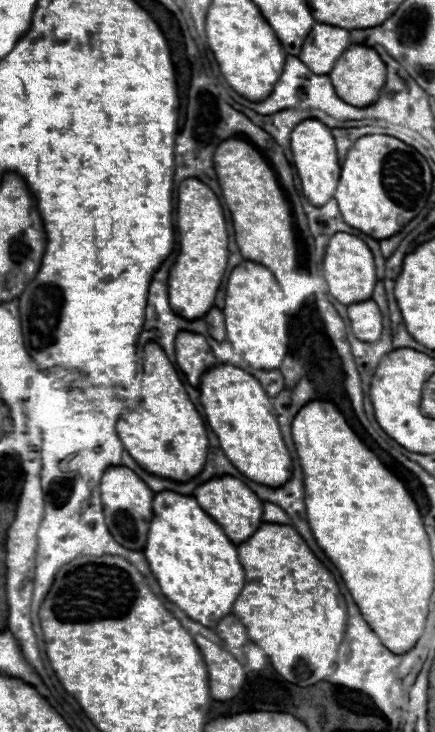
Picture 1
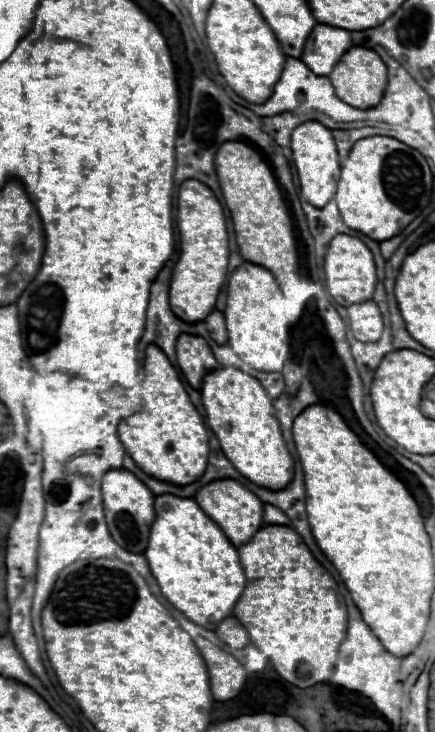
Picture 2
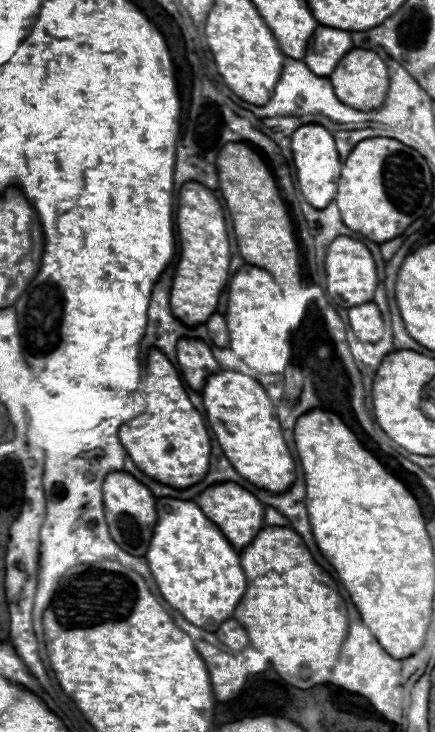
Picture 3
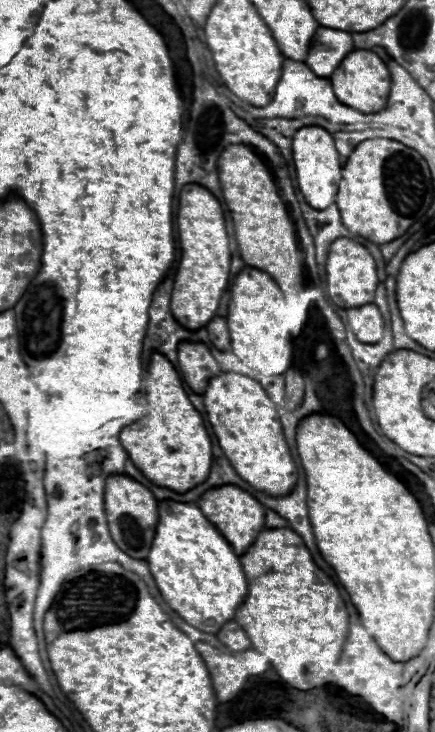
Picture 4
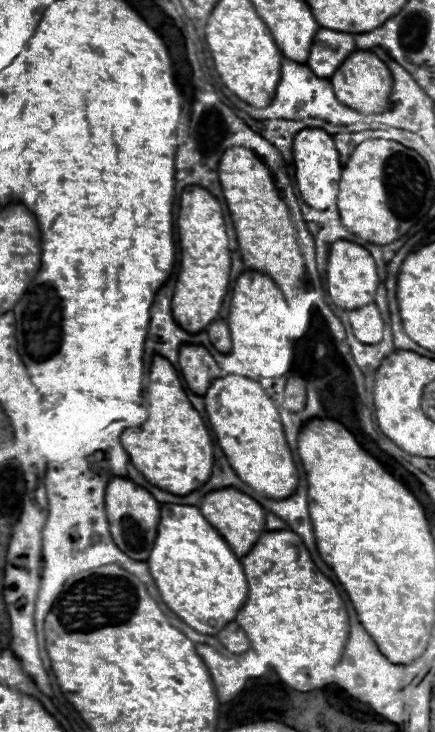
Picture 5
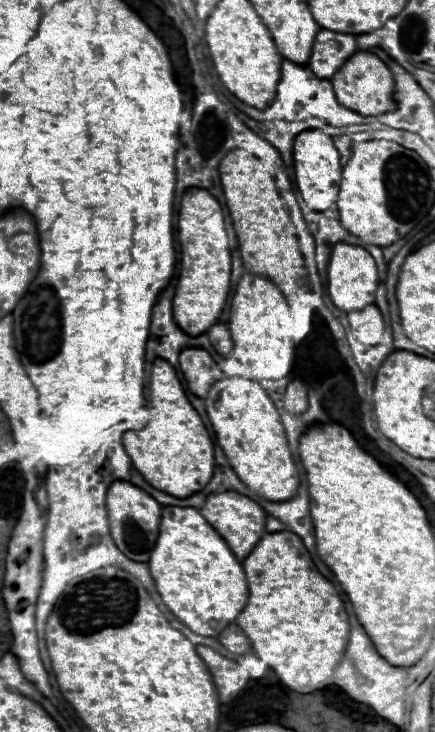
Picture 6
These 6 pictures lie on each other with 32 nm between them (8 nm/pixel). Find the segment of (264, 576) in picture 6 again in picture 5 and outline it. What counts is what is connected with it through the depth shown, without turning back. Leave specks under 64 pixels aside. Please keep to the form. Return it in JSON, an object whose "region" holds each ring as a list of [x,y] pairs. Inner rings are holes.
{"region":[[[290,530],[264,532],[242,558],[242,568],[248,580],[248,600],[236,616],[236,624],[246,632],[252,650],[264,656],[278,678],[292,690],[310,692],[332,684],[332,670],[340,662],[348,640],[348,614],[336,586],[316,568],[300,536]]]}

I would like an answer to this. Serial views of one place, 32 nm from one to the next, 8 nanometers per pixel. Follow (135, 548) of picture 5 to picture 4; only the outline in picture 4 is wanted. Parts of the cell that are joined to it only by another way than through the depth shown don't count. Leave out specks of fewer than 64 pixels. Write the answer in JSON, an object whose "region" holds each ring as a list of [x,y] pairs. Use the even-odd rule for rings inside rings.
{"region":[[[110,476],[106,480],[104,488],[104,506],[106,506],[106,520],[110,524],[112,540],[118,544],[120,550],[124,550],[128,556],[136,560],[146,560],[148,552],[152,548],[152,540],[156,536],[156,524],[158,524],[158,500],[152,496],[148,488],[134,482],[128,476]]]}

